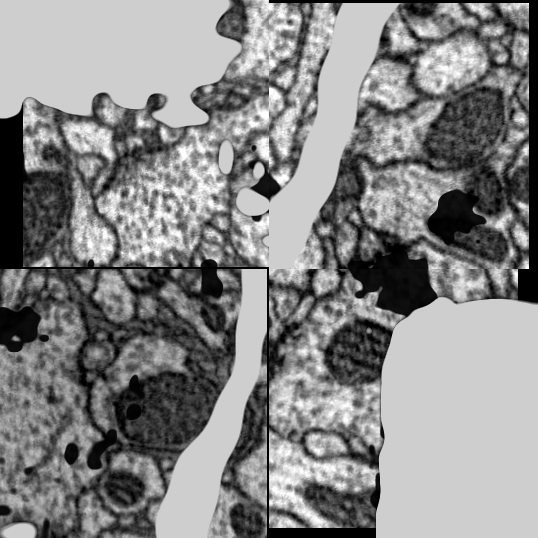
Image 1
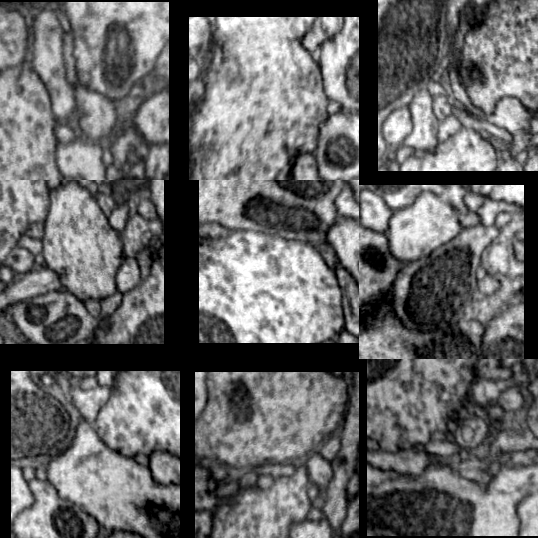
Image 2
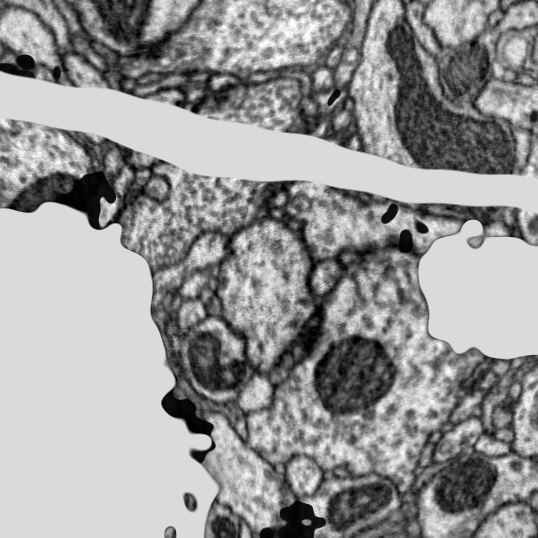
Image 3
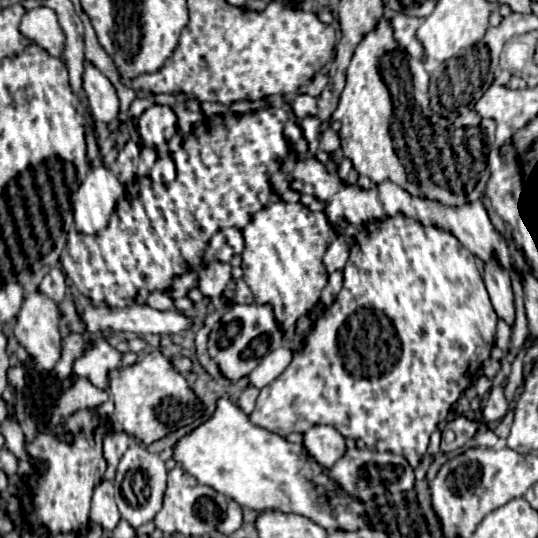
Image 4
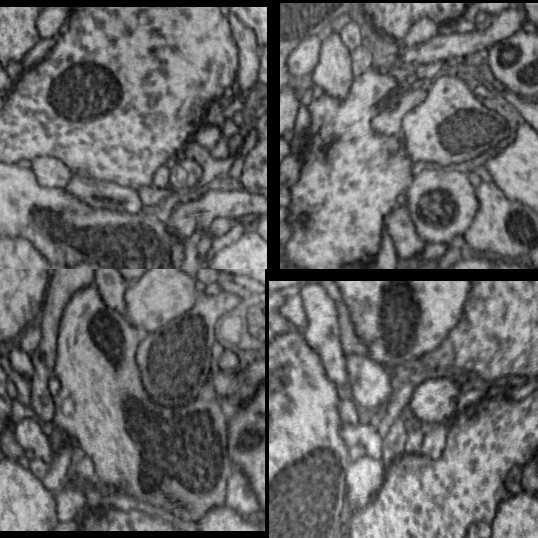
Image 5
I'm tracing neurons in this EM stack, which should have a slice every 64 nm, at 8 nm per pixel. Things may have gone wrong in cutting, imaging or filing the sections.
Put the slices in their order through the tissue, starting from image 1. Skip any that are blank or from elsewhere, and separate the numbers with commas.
1, 2, 5, 4, 3

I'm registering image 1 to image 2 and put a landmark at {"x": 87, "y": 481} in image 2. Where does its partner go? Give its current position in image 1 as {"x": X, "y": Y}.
{"x": 260, "y": 475}

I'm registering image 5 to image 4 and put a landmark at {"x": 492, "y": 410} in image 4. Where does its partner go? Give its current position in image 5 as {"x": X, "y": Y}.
{"x": 223, "y": 147}

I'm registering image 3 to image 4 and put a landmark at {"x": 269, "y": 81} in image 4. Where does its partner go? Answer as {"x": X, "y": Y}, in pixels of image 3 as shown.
{"x": 290, "y": 53}

